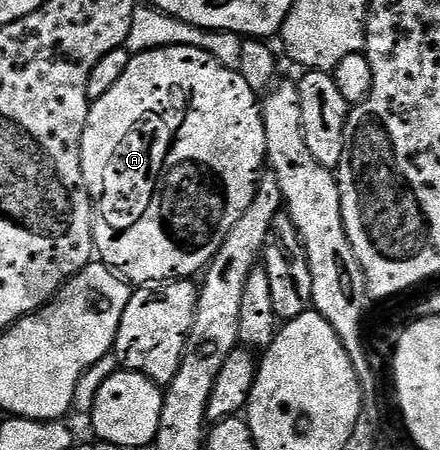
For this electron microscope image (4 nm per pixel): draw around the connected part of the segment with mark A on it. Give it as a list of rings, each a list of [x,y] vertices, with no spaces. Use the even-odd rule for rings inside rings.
[[[176,44],[173,48],[151,48],[148,52],[139,52],[131,55],[128,70],[124,70],[123,76],[116,81],[116,86],[112,86],[108,94],[91,103],[80,146],[80,162],[86,189],[94,202],[94,210],[101,224],[94,230],[94,246],[101,263],[114,269],[123,280],[134,286],[153,286],[167,280],[197,277],[214,259],[224,238],[228,238],[228,230],[232,230],[232,226],[240,222],[240,214],[244,214],[244,210],[252,206],[252,198],[258,189],[258,177],[267,163],[266,135],[259,97],[241,72],[225,68],[215,56],[202,48]]]

